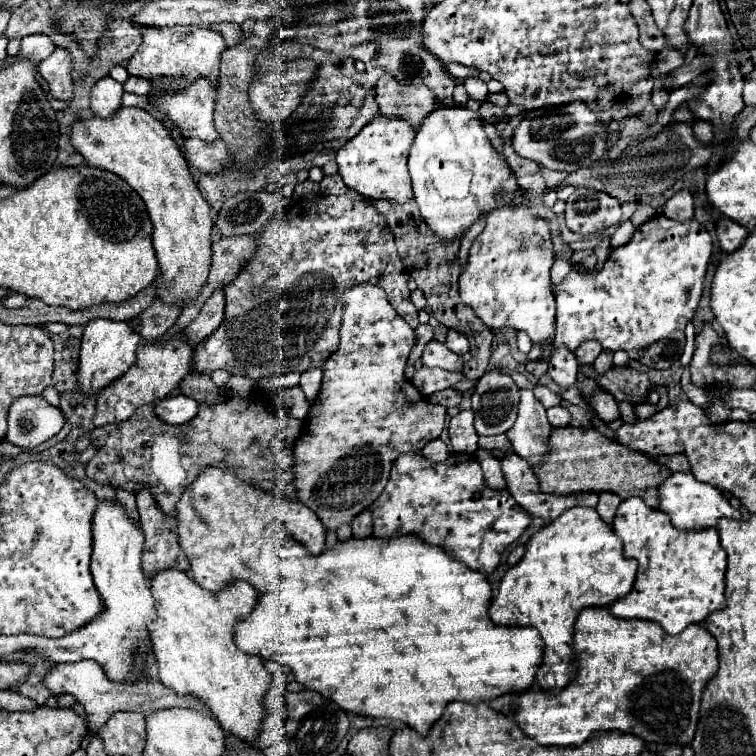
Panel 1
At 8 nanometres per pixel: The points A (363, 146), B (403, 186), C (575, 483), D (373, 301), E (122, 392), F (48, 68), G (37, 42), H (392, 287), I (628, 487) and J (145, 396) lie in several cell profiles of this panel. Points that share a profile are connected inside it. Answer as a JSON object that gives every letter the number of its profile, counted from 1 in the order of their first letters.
{"A":1,"B":1,"C":2,"D":3,"E":4,"F":5,"G":6,"H":7,"I":2,"J":4}

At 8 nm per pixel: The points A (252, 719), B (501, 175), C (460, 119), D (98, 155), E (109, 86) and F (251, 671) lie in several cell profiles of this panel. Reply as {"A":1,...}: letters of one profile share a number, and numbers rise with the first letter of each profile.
{"A":1,"B":2,"C":2,"D":3,"E":4,"F":1}

